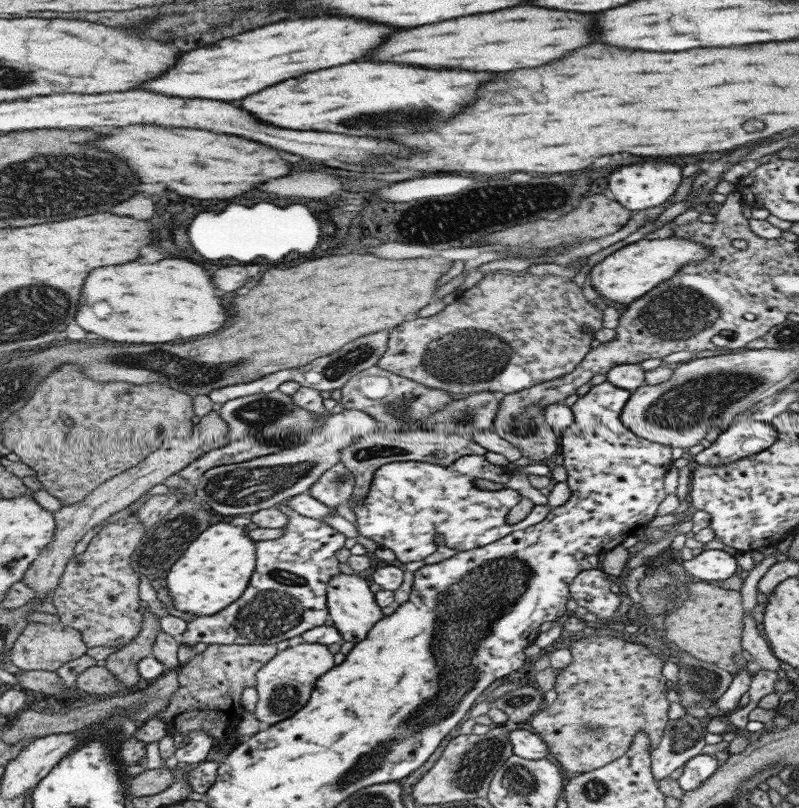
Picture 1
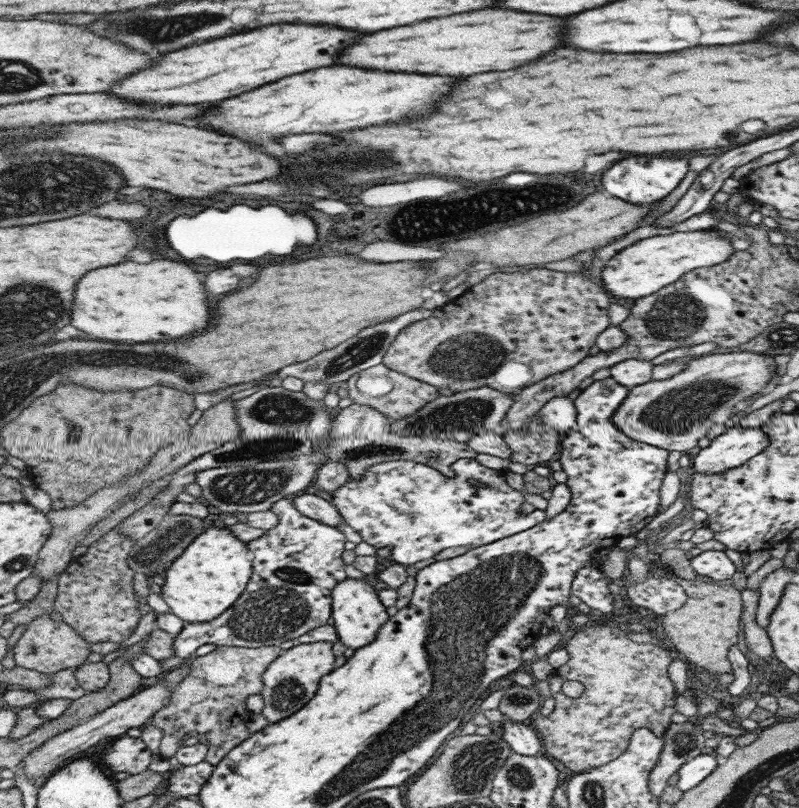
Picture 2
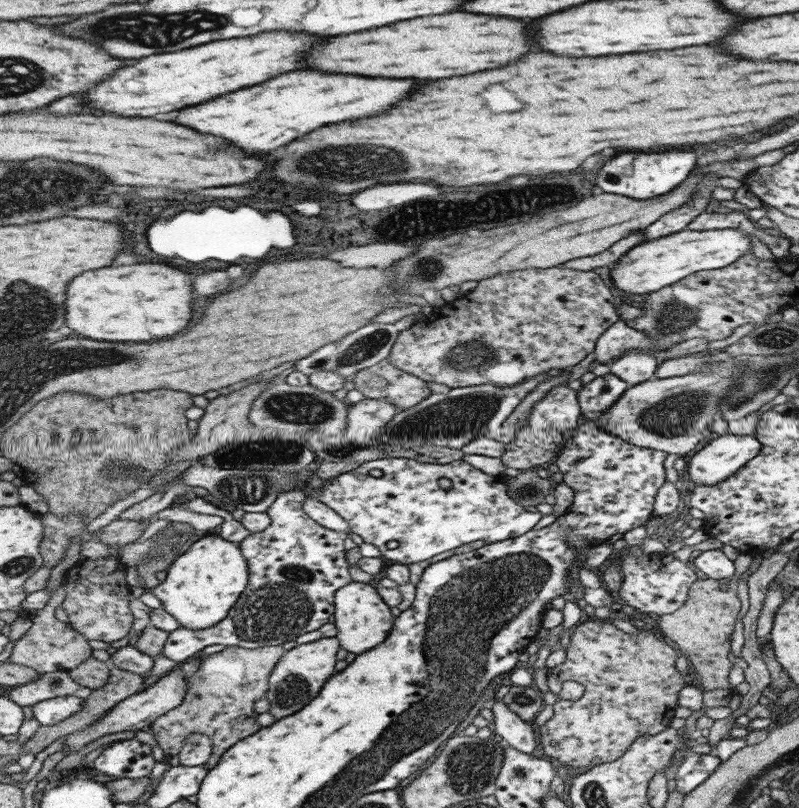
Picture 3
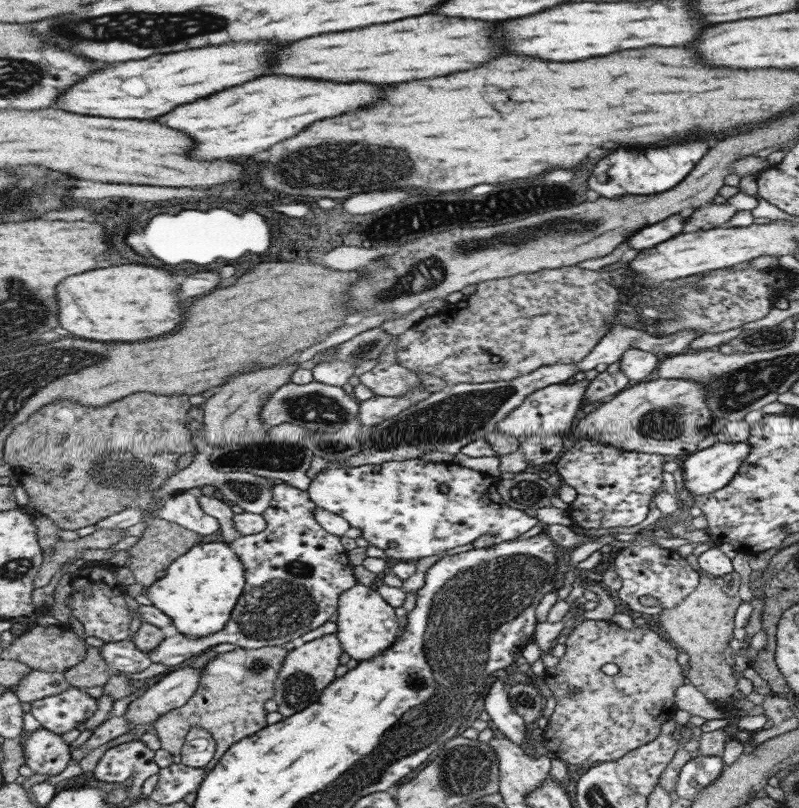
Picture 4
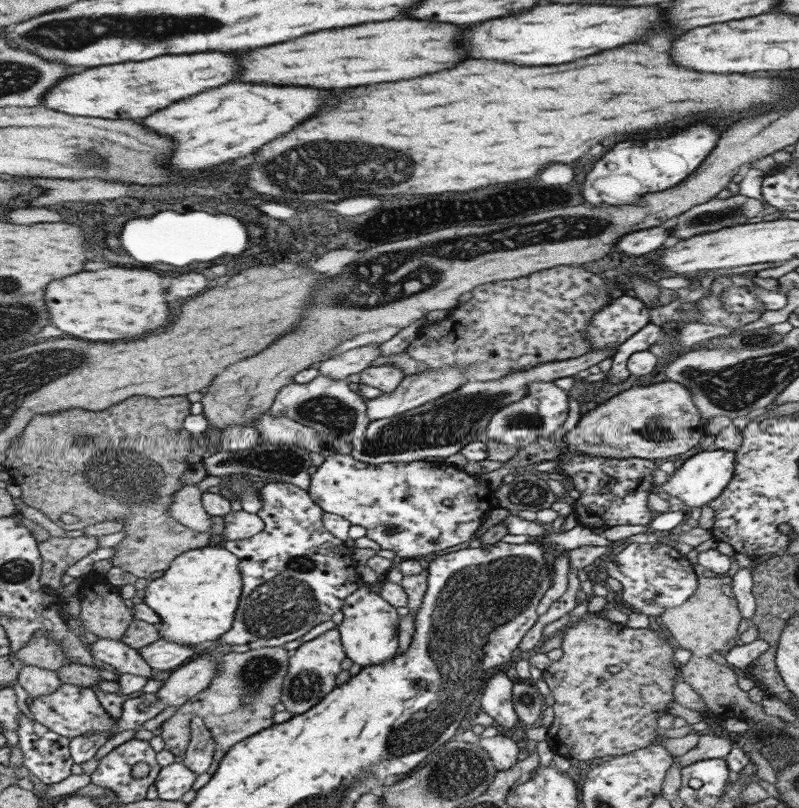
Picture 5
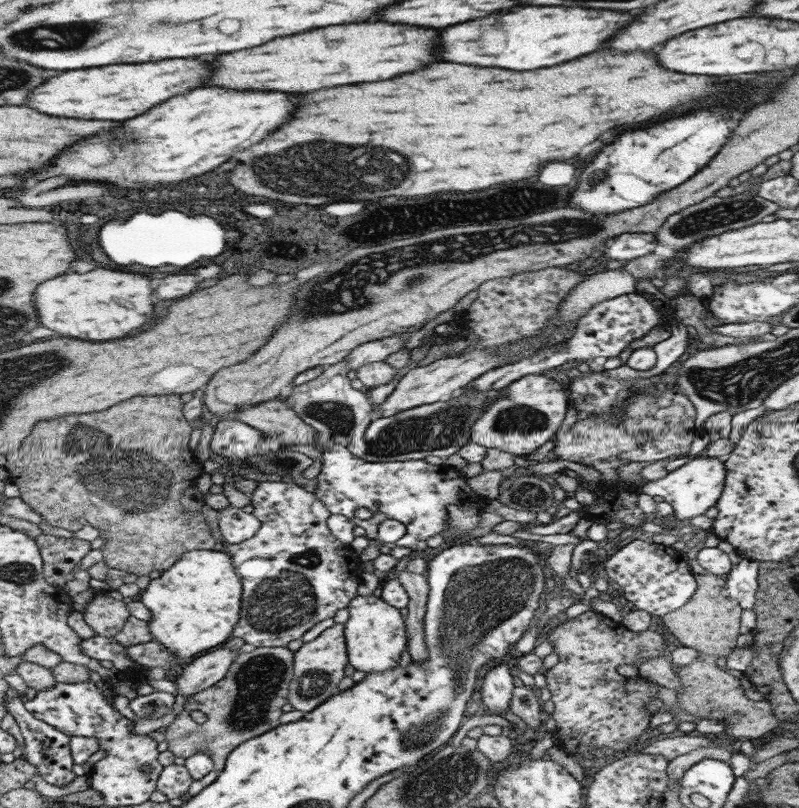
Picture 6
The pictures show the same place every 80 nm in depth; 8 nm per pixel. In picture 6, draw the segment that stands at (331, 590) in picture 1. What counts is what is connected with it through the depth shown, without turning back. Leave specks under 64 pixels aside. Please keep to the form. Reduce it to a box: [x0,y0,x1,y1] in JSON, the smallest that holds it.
[343,596,407,674]

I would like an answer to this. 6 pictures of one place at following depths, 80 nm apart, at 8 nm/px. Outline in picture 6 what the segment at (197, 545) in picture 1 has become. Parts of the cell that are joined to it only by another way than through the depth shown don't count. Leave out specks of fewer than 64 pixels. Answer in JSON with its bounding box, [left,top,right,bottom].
[136,550,242,664]

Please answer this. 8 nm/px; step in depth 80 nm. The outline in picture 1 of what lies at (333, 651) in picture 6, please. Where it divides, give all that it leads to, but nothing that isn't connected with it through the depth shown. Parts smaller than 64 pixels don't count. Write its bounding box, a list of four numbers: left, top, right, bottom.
[252,643,333,729]

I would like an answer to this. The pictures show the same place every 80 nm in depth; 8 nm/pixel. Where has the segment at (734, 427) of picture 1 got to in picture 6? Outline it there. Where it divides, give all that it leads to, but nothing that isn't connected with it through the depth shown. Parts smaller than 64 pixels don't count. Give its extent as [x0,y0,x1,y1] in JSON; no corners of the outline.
[640,456,726,522]

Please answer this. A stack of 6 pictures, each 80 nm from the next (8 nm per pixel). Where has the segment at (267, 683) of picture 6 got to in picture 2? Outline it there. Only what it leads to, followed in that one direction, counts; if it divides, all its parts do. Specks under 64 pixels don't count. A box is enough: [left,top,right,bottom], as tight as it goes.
[151,646,282,766]

